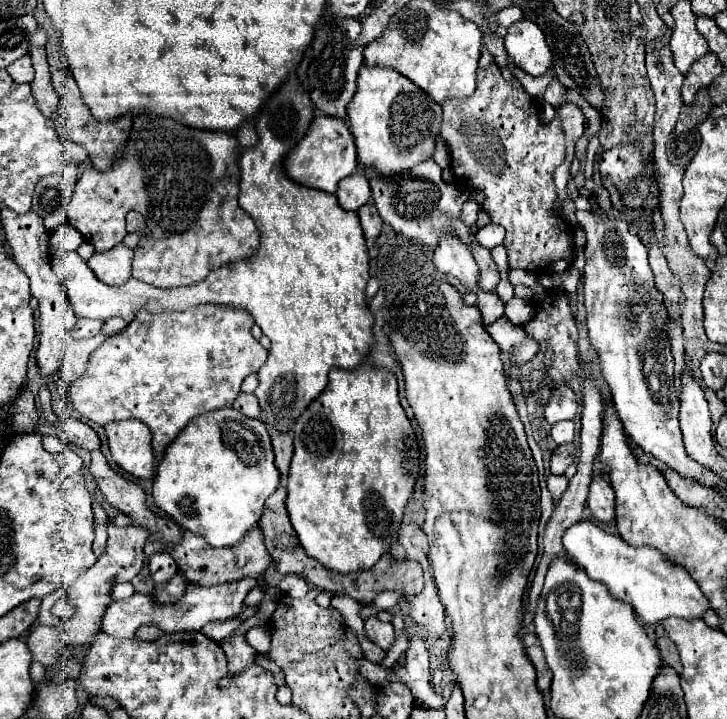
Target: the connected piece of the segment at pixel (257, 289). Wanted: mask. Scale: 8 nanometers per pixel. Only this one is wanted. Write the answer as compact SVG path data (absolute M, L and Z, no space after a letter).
M294 75L288 83L284 83L262 107L262 113L258 115L256 129L258 129L258 143L250 149L246 149L240 157L240 207L250 213L256 227L260 229L260 247L252 259L238 261L224 265L216 271L212 271L204 281L188 285L188 287L176 287L176 289L158 289L152 285L146 285L138 279L128 279L124 285L110 287L102 283L86 265L86 261L80 259L76 251L66 255L64 263L56 267L56 273L66 283L66 291L70 295L72 309L78 317L90 317L98 321L106 321L110 317L122 317L126 323L130 323L140 309L146 307L148 313L166 313L166 311L184 311L196 305L222 305L222 307L234 307L244 309L252 315L254 323L262 329L262 333L272 341L270 357L258 371L258 387L254 395L260 403L260 421L268 425L274 431L292 431L294 421L300 417L300 413L324 391L328 383L328 373L332 367L338 369L356 369L372 351L374 335L374 315L366 307L366 283L370 279L370 265L368 265L368 249L366 239L362 235L362 227L358 221L358 215L352 211L344 211L338 205L338 199L332 193L322 193L316 189L306 189L292 179L286 177L282 169L284 153L288 153L298 139L304 137L306 127L310 127L310 121L314 117L312 103L308 99L308 93L302 85L298 85Z

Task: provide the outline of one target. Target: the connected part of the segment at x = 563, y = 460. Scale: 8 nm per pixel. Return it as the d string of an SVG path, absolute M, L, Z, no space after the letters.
M574 443L558 445L556 451L552 453L552 473L554 475L564 475L566 467L570 463L574 463L574 455L576 455L576 445Z

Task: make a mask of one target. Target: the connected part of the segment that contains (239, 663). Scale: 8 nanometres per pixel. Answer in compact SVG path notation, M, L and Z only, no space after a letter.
M236 635L230 641L224 641L222 649L224 649L226 657L228 657L230 675L238 675L240 671L244 671L248 665L254 663L256 651L246 643L244 635Z

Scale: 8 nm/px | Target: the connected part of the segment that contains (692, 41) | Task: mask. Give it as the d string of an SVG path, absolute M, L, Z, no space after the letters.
M690 1L678 3L672 9L672 17L676 27L670 37L670 49L674 53L674 65L686 73L696 59L708 53L708 43L704 43L704 37L696 31L696 15L690 9Z

